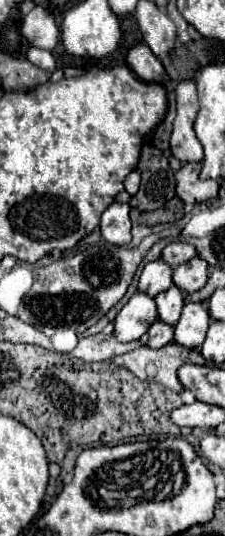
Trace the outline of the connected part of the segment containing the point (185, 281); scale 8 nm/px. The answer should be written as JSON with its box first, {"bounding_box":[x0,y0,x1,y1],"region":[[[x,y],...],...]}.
{"bounding_box":[173,257,209,293],"region":[[[193,257],[191,261],[179,265],[173,271],[173,283],[185,293],[203,289],[207,279],[209,279],[209,267],[201,257]]]}

